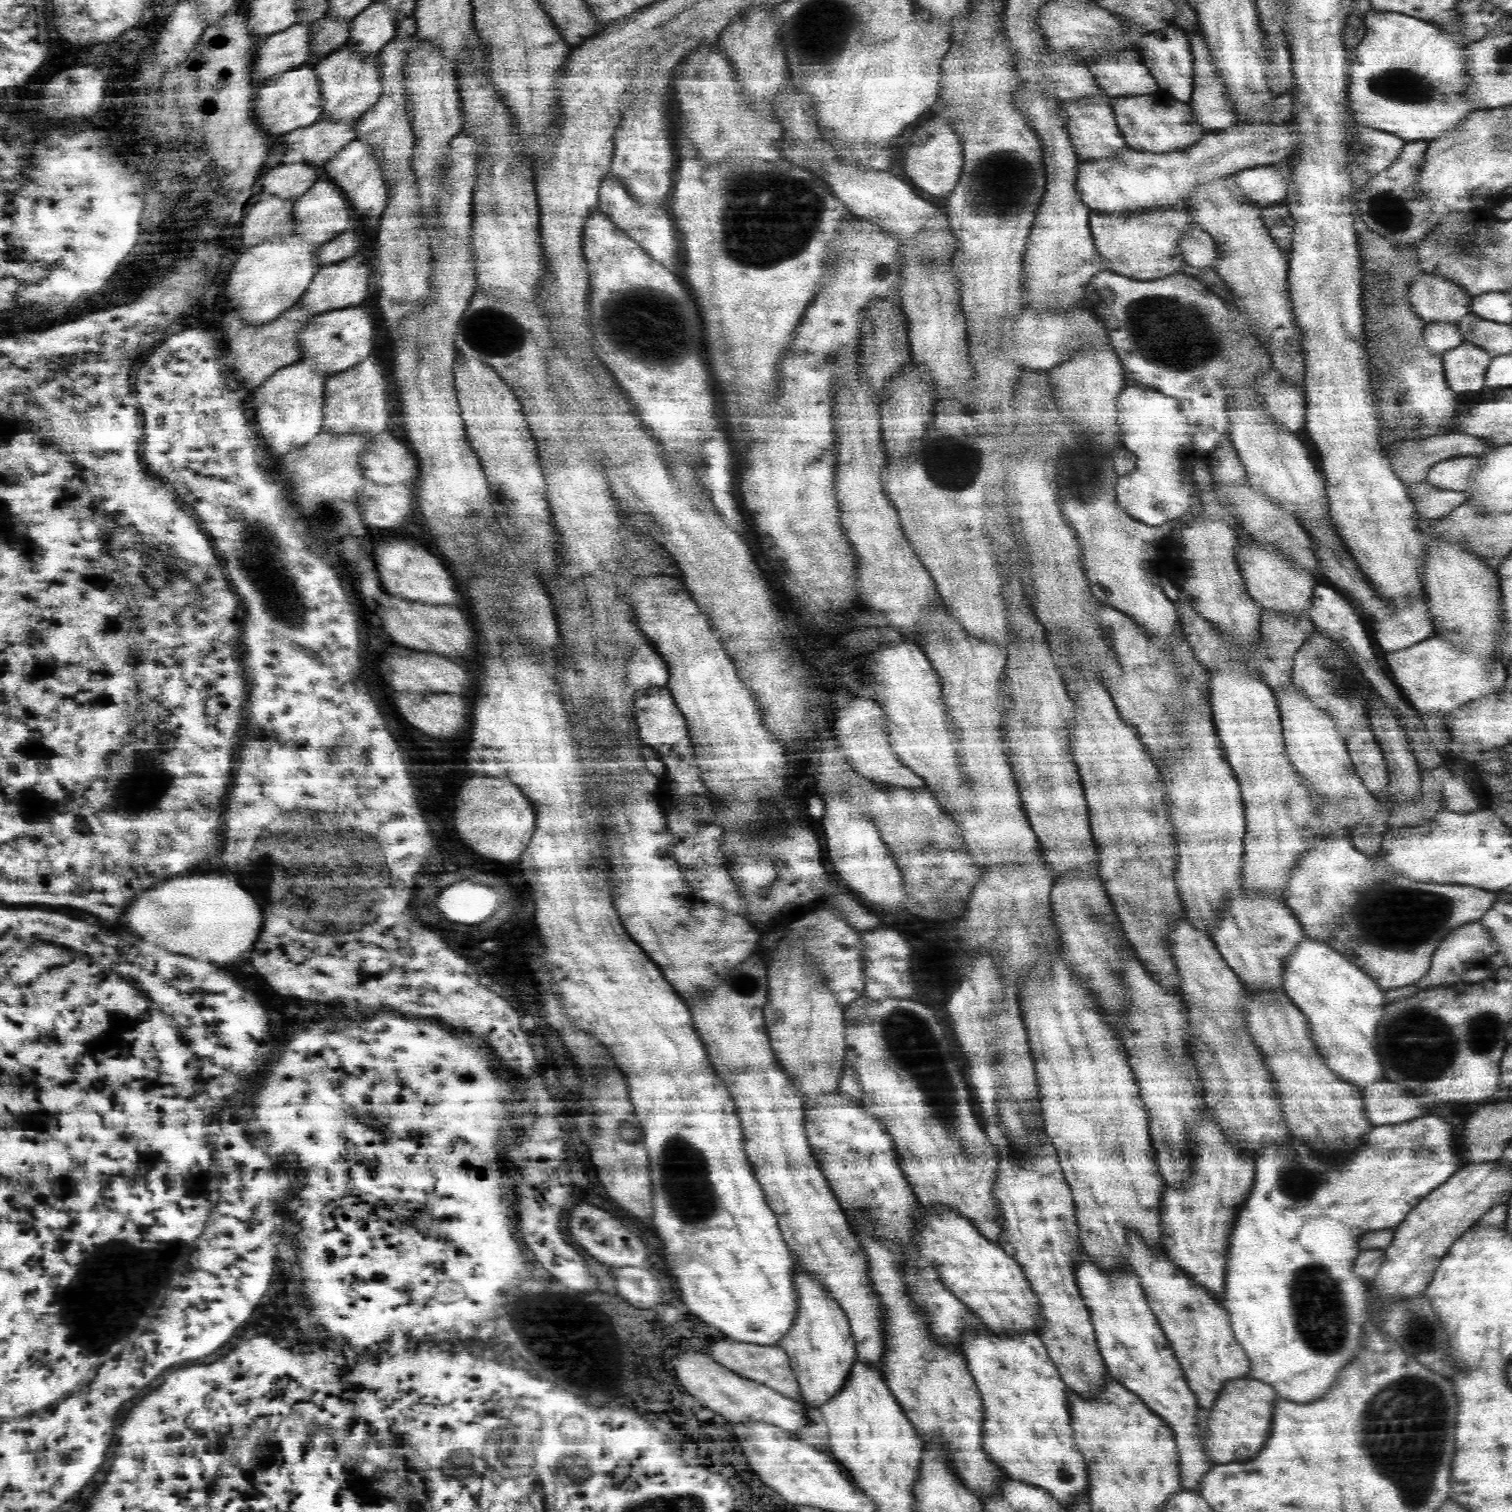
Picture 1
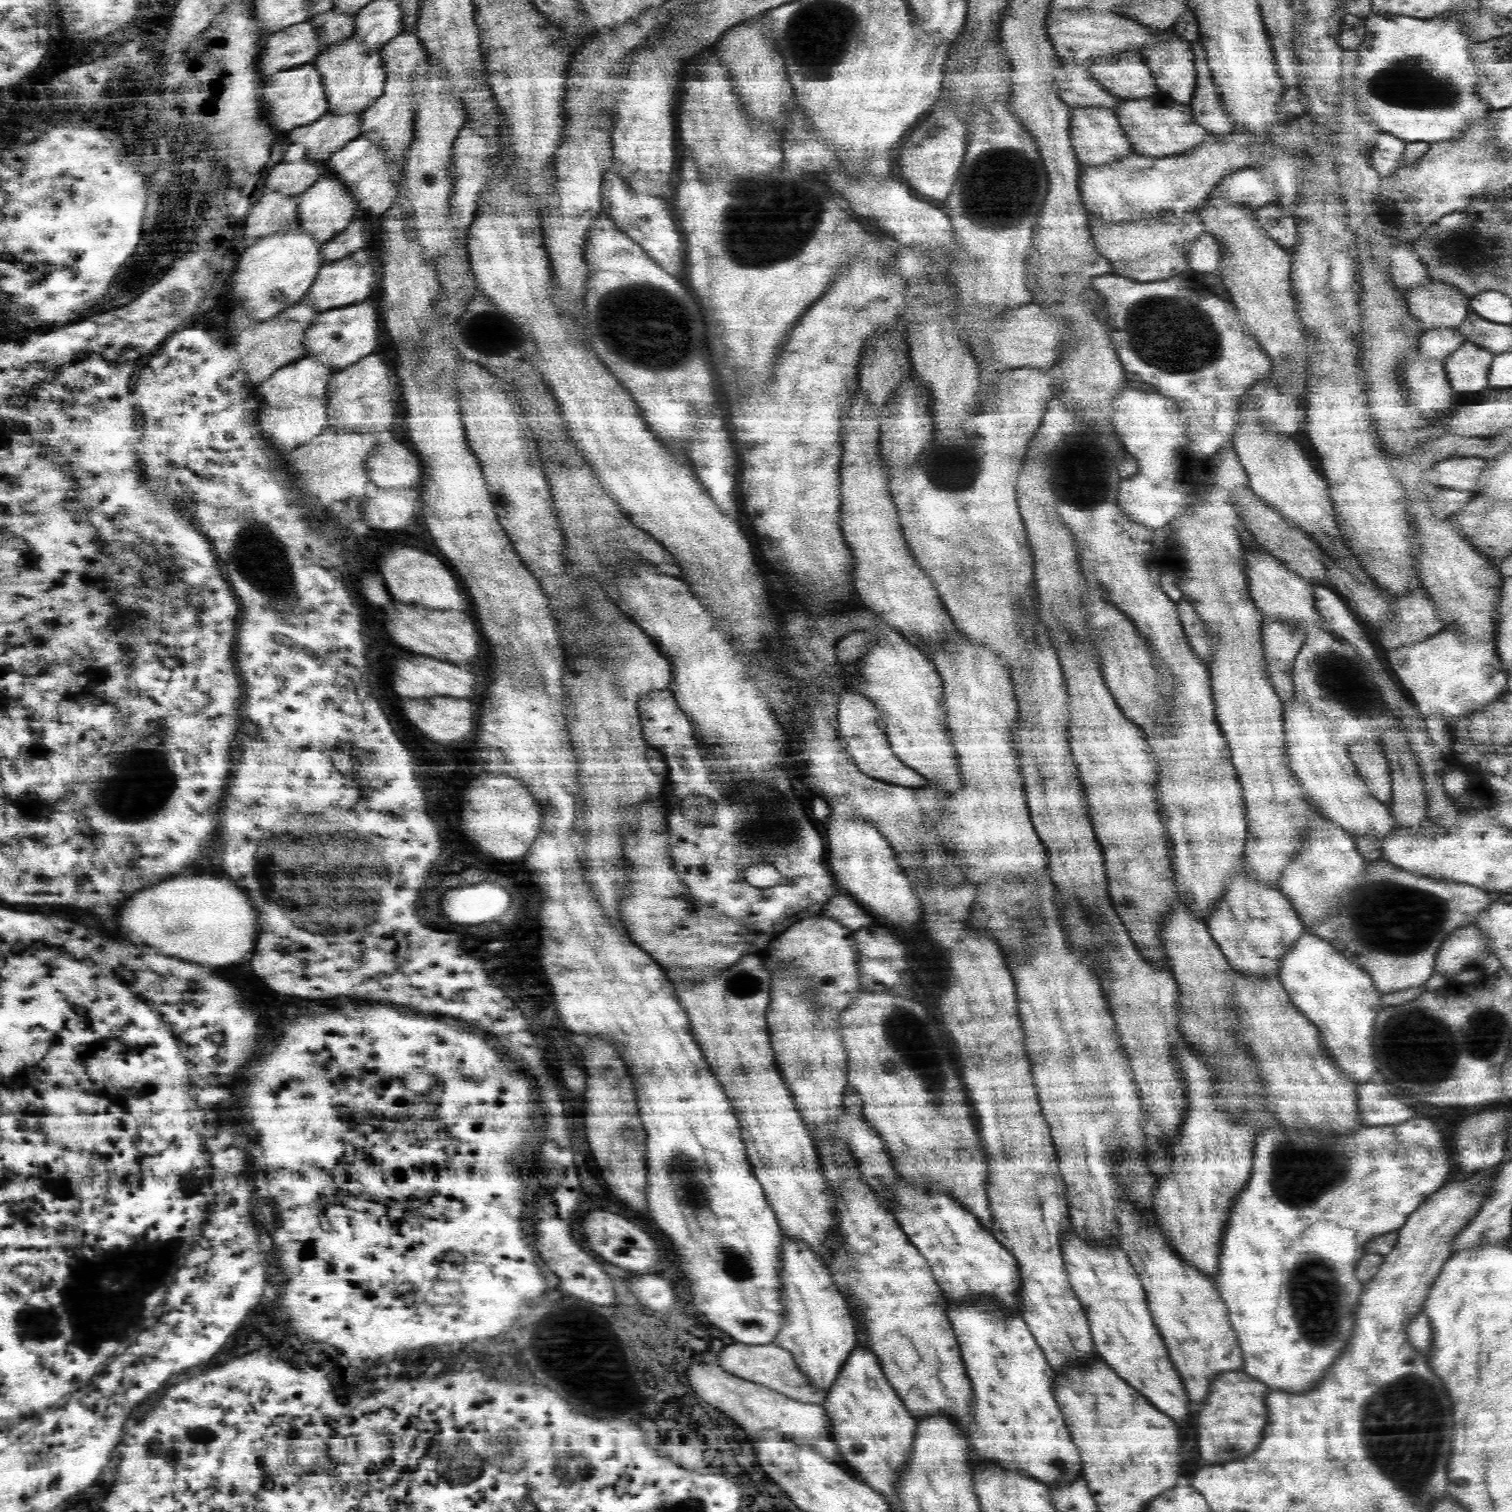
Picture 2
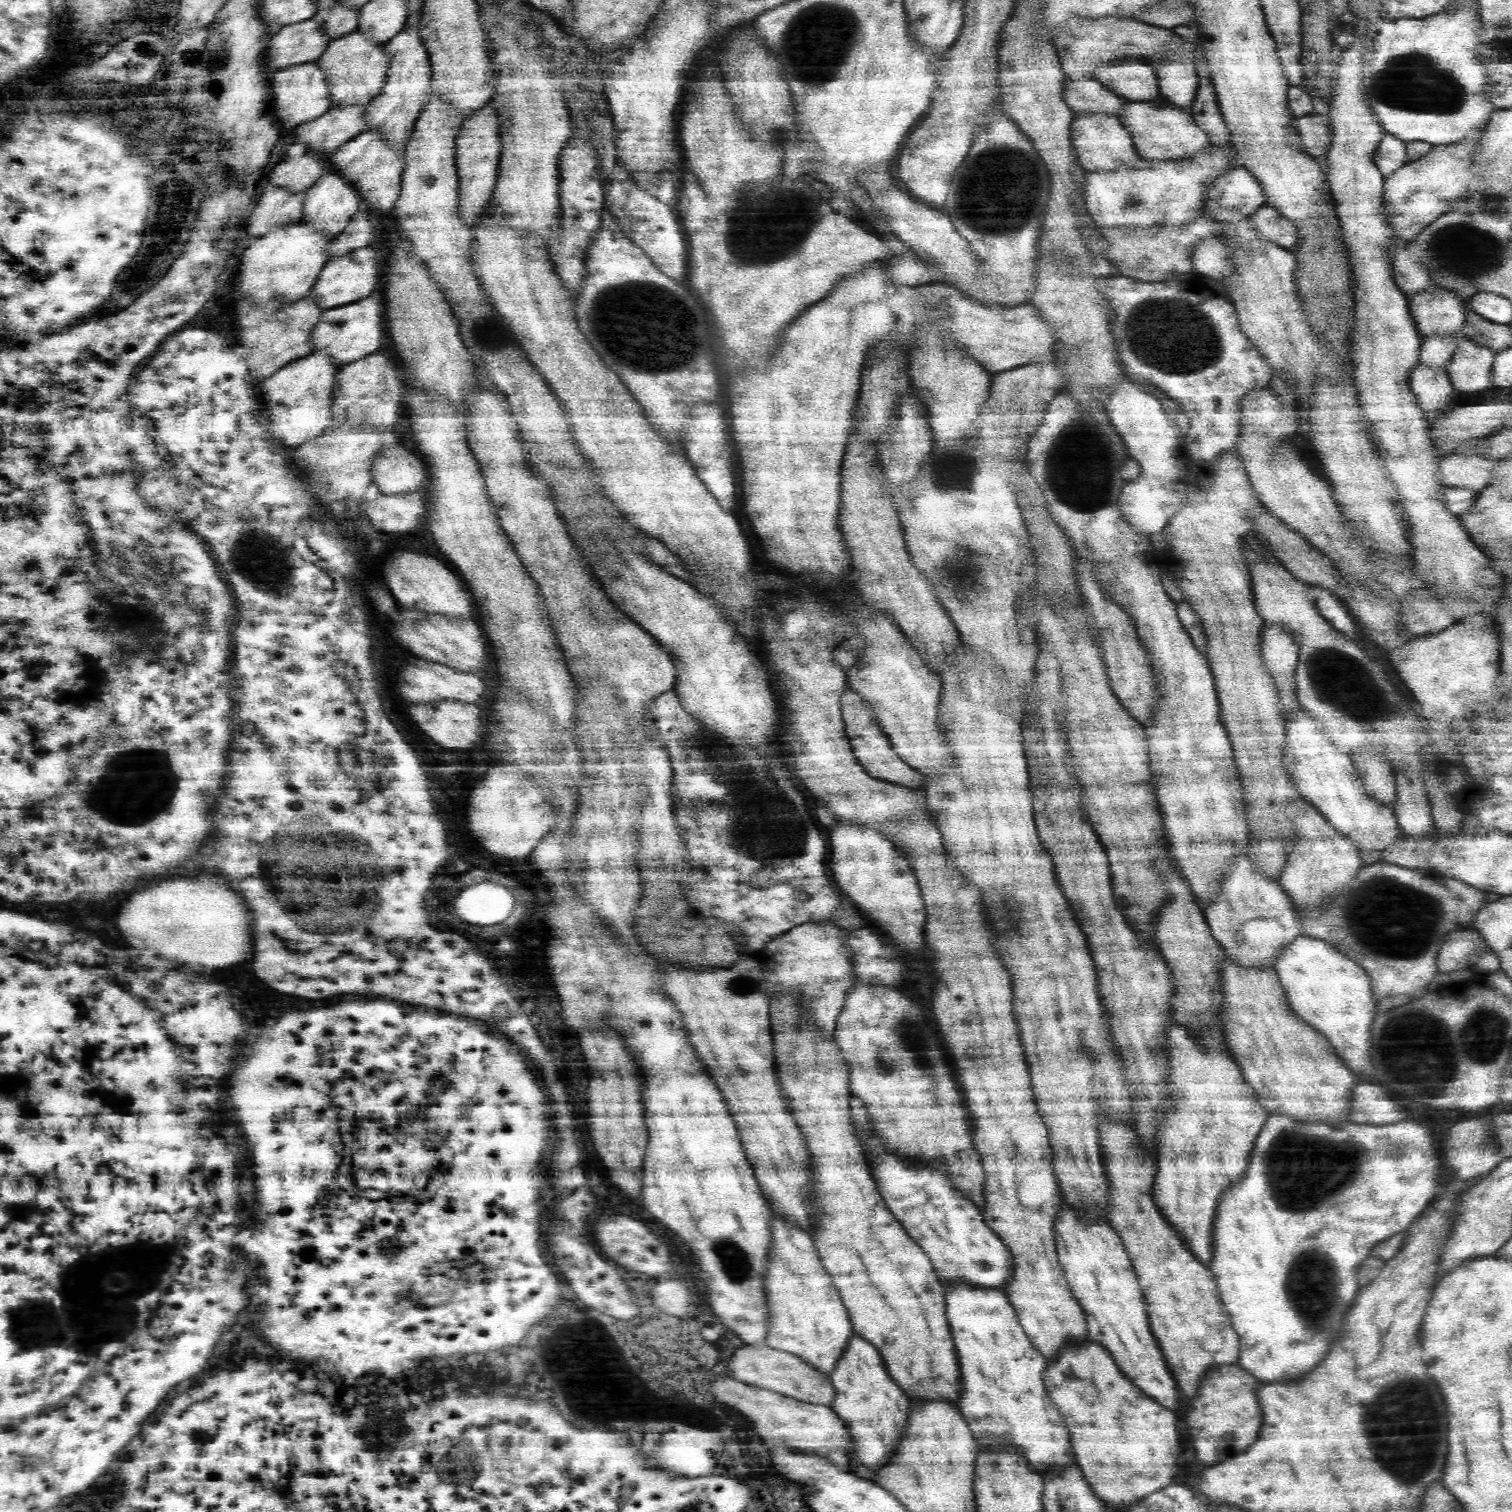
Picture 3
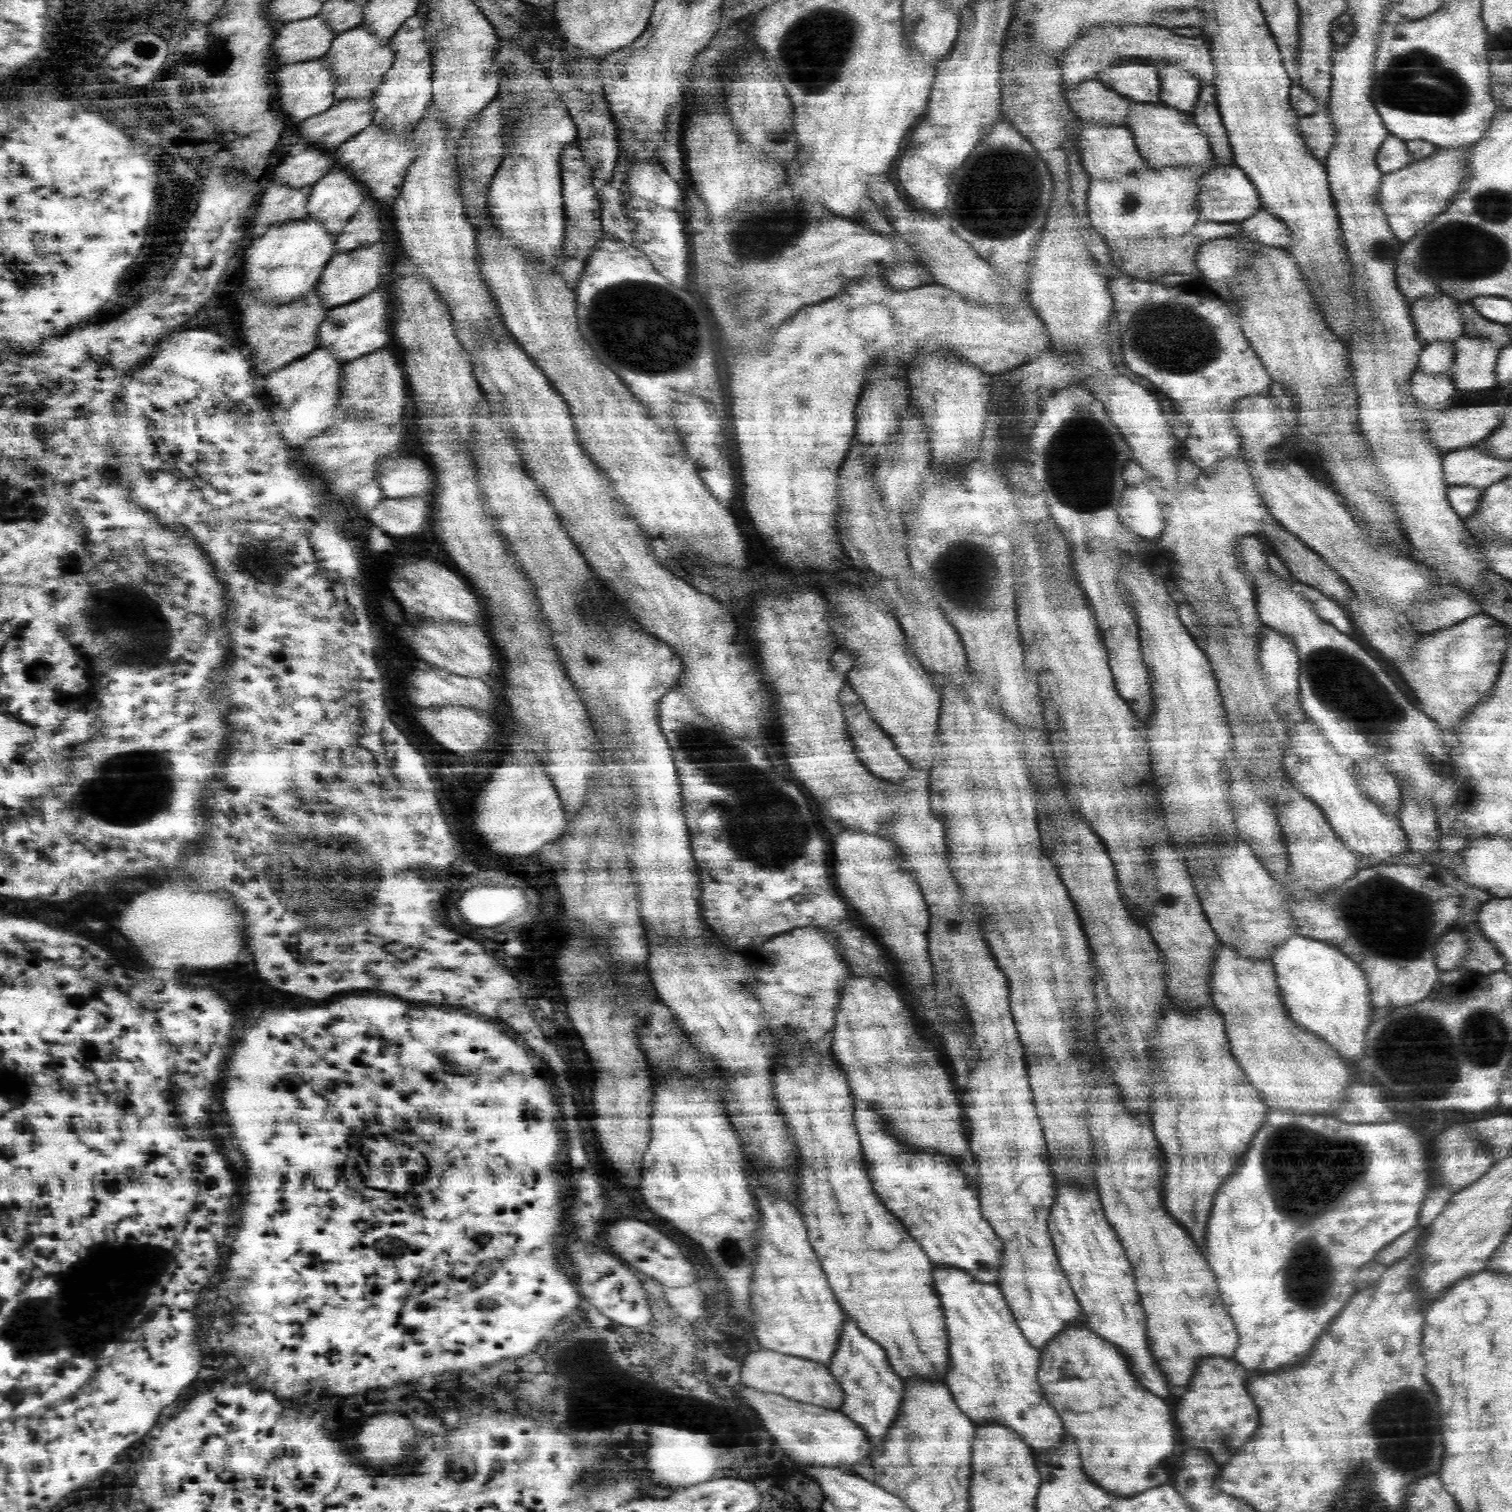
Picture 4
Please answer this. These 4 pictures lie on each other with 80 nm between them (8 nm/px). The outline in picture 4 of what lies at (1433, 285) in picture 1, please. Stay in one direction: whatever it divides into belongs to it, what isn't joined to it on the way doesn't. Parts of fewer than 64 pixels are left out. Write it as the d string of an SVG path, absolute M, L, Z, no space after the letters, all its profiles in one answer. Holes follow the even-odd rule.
M1442 293L1420 297L1411 304L1411 315L1419 343L1454 342L1464 336L1460 305Z

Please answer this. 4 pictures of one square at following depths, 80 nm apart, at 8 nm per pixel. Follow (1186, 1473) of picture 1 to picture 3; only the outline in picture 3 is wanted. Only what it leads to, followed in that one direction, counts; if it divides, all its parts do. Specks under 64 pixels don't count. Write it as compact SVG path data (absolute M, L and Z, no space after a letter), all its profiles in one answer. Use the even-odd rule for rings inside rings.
M1065 1204L1054 1226L1058 1261L1064 1269L1068 1286L1086 1315L1089 1340L1101 1344L1109 1356L1114 1356L1120 1370L1154 1400L1170 1410L1178 1410L1178 1388L1170 1376L1152 1327L1130 1257L1116 1231L1107 1224L1079 1224L1070 1205Z

